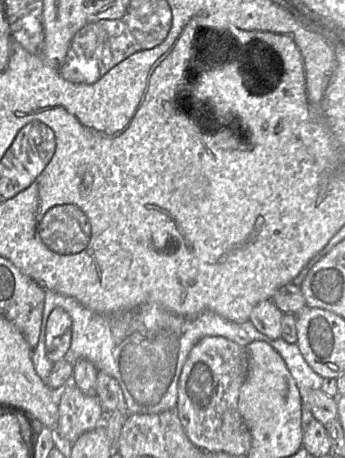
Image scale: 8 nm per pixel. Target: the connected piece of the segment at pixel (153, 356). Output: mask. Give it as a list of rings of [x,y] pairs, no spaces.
[[[46,290],[44,310],[42,316],[41,331],[39,341],[32,353],[32,361],[36,373],[46,380],[53,367],[46,354],[45,337],[46,325],[51,312],[57,308],[63,308],[72,319],[72,337],[71,344],[64,359],[74,366],[79,359],[86,359],[93,363],[97,372],[102,371],[119,383],[124,394],[127,411],[129,414],[157,414],[166,410],[174,410],[178,401],[178,383],[183,369],[191,350],[206,336],[225,337],[242,347],[246,347],[253,341],[263,341],[273,347],[284,359],[290,373],[295,379],[302,399],[302,425],[304,427],[314,419],[309,402],[310,393],[313,390],[320,389],[323,382],[323,377],[316,373],[304,359],[297,343],[288,343],[284,339],[271,339],[265,334],[259,332],[250,321],[236,323],[225,319],[212,311],[205,311],[198,316],[188,318],[168,312],[160,307],[153,305],[145,305],[140,308],[126,311],[114,315],[105,315],[93,312],[84,307],[76,299],[59,294],[57,292]]]

